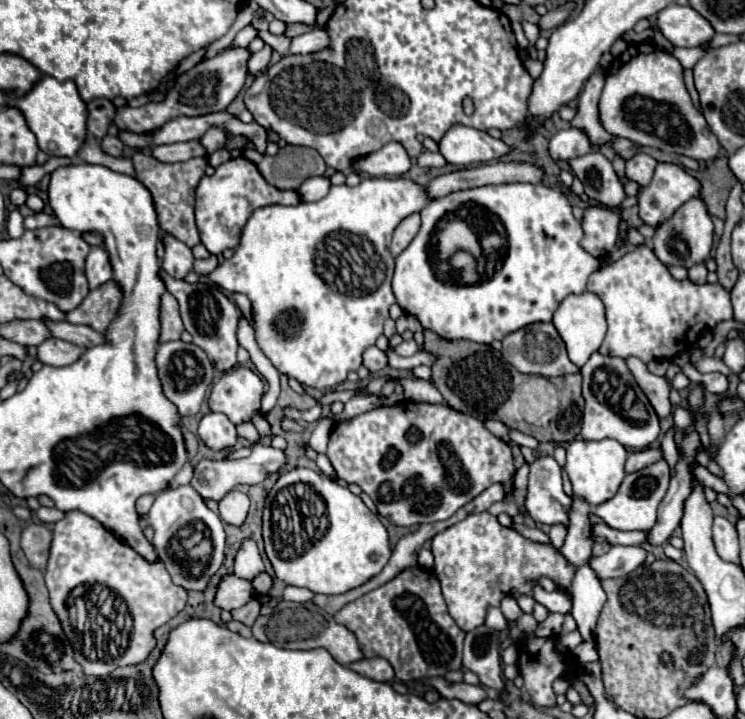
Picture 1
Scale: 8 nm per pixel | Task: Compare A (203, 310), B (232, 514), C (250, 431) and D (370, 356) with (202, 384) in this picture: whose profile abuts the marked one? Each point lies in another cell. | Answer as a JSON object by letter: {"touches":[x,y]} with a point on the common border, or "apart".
{"A":{"touches":[207,357]},"B":"apart","C":"apart","D":"apart"}

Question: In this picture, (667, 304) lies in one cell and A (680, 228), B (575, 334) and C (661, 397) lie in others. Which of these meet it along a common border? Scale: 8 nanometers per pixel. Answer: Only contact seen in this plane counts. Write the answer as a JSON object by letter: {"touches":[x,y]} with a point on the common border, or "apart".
{"A":{"touches":[655,255]},"B":{"touches":[605,315]},"C":{"touches":[637,358]}}

